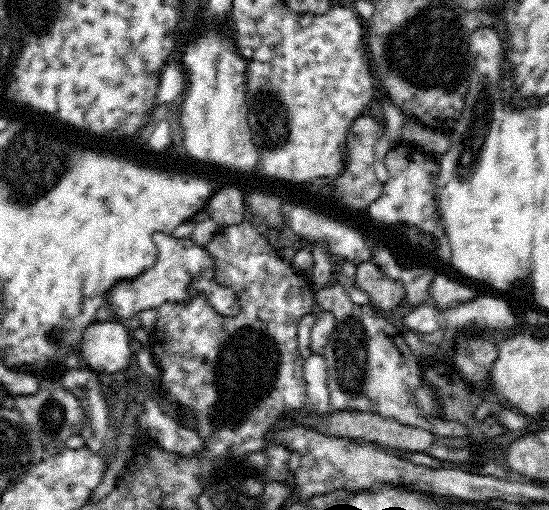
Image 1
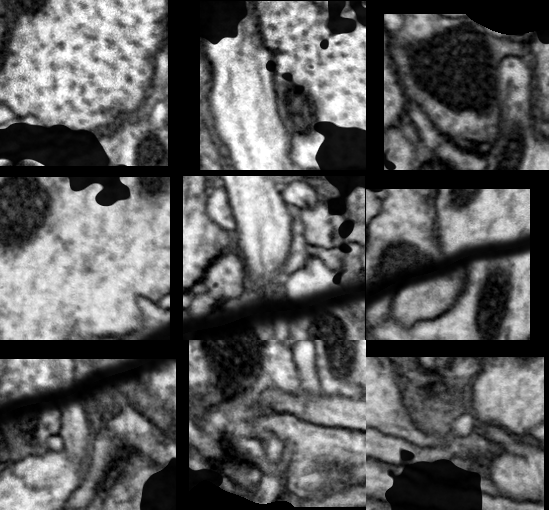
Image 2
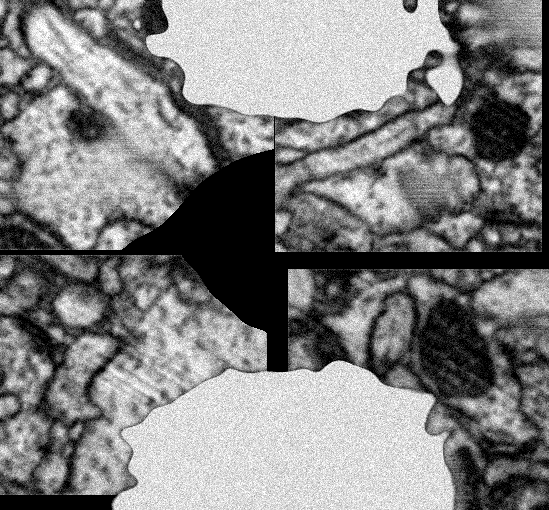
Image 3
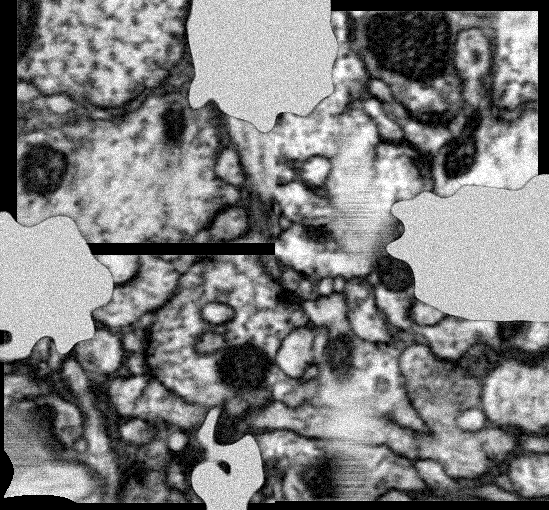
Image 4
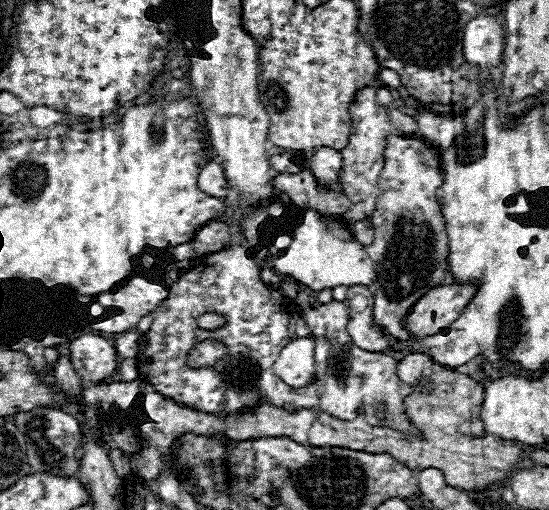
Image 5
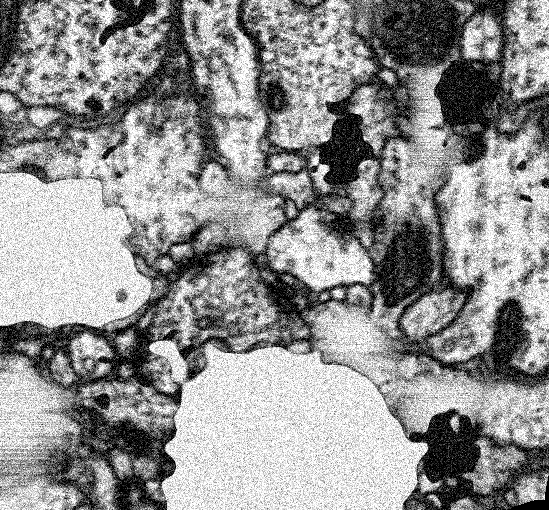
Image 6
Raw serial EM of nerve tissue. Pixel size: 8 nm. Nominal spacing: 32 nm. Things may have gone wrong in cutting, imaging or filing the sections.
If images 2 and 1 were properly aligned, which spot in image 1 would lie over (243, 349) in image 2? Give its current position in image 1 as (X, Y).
(256, 372)

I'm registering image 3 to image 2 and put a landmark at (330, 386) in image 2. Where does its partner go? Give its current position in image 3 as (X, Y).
(404, 154)

